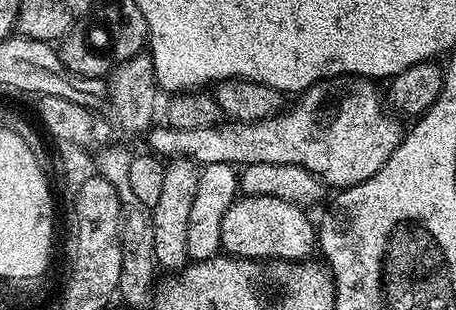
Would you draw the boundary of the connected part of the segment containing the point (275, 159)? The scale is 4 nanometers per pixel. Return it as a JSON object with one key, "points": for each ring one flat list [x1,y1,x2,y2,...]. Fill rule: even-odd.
{"points":[[342,74,336,78,322,78,308,90,302,91,294,99,295,102,286,107,282,114,275,114,260,122,228,121,226,124,202,126,192,130,173,128,166,124,159,124,146,135,147,142,156,155,164,159,190,158,192,162,203,168,219,166,229,162,242,168,254,162,265,164,293,164,305,168,316,178,322,180,328,187,346,188,356,186,369,180,380,168,387,163,389,156,403,141,404,127,399,127,400,119,390,113,383,114,385,98,379,95,374,81,362,78,360,74]]}

